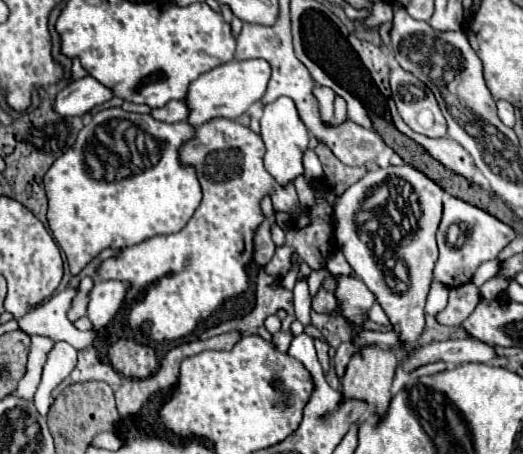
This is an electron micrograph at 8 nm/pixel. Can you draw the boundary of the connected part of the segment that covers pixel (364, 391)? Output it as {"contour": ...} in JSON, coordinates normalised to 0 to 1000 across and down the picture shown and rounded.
{"contour":[[[728,764],[690,769],[686,782],[671,786],[671,795],[663,800],[660,826],[652,830],[656,883],[663,883],[663,879],[698,883],[698,888],[713,892],[721,919],[736,919],[736,910],[744,901],[744,883],[748,883],[744,857],[748,857],[748,839],[751,839],[751,826],[755,826],[755,808],[759,808],[759,786],[744,769],[728,769]]]}

